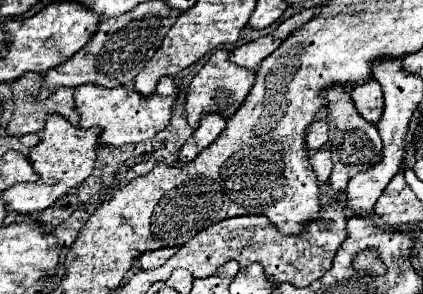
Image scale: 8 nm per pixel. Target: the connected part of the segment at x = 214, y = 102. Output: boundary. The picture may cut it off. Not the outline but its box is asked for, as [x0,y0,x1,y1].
[185,50,255,128]

